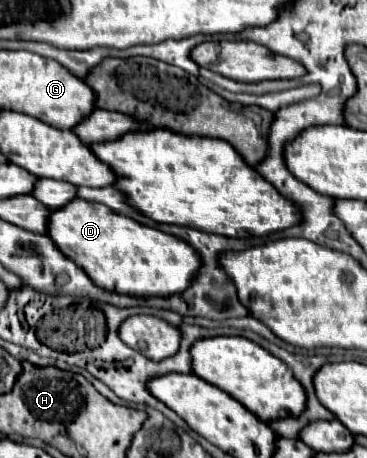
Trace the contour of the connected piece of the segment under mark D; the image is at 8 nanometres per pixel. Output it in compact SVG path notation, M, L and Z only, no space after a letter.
M74 199L66 207L52 211L50 215L50 225L48 225L48 235L52 241L58 245L66 257L82 265L82 269L88 273L88 277L102 289L116 291L116 293L126 293L126 295L140 295L140 297L168 297L174 293L182 293L190 287L190 281L198 275L200 269L200 255L196 249L192 249L186 241L162 233L158 229L146 227L126 215L120 215L112 211L106 205L84 201L84 199Z

